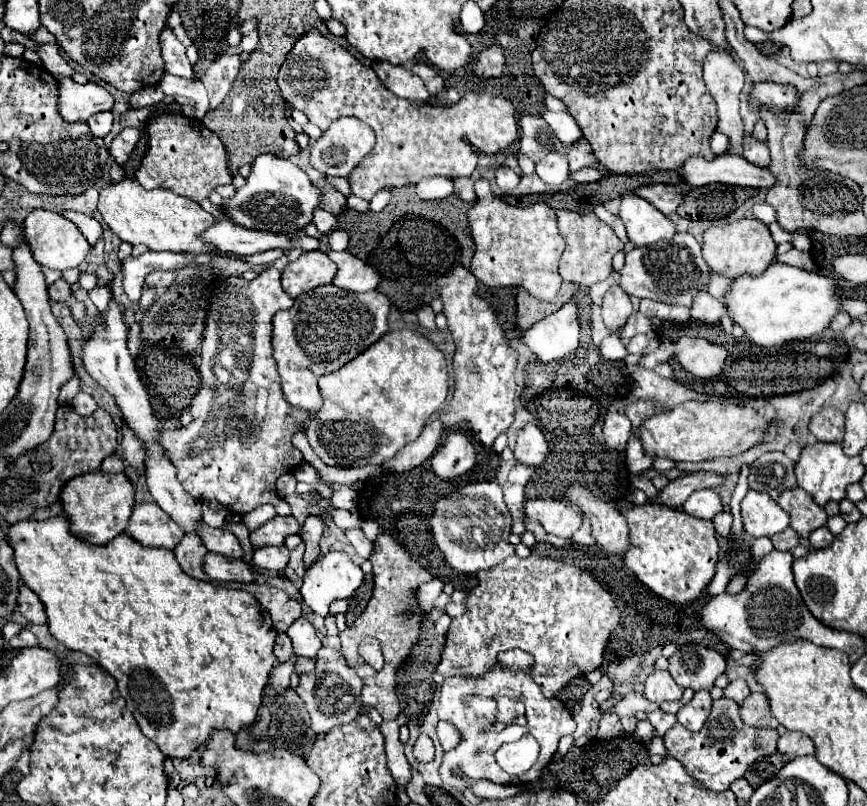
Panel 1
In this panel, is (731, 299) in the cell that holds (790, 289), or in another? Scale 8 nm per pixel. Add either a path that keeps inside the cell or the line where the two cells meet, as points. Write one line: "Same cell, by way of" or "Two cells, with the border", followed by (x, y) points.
Same cell, by way of (761, 294)

